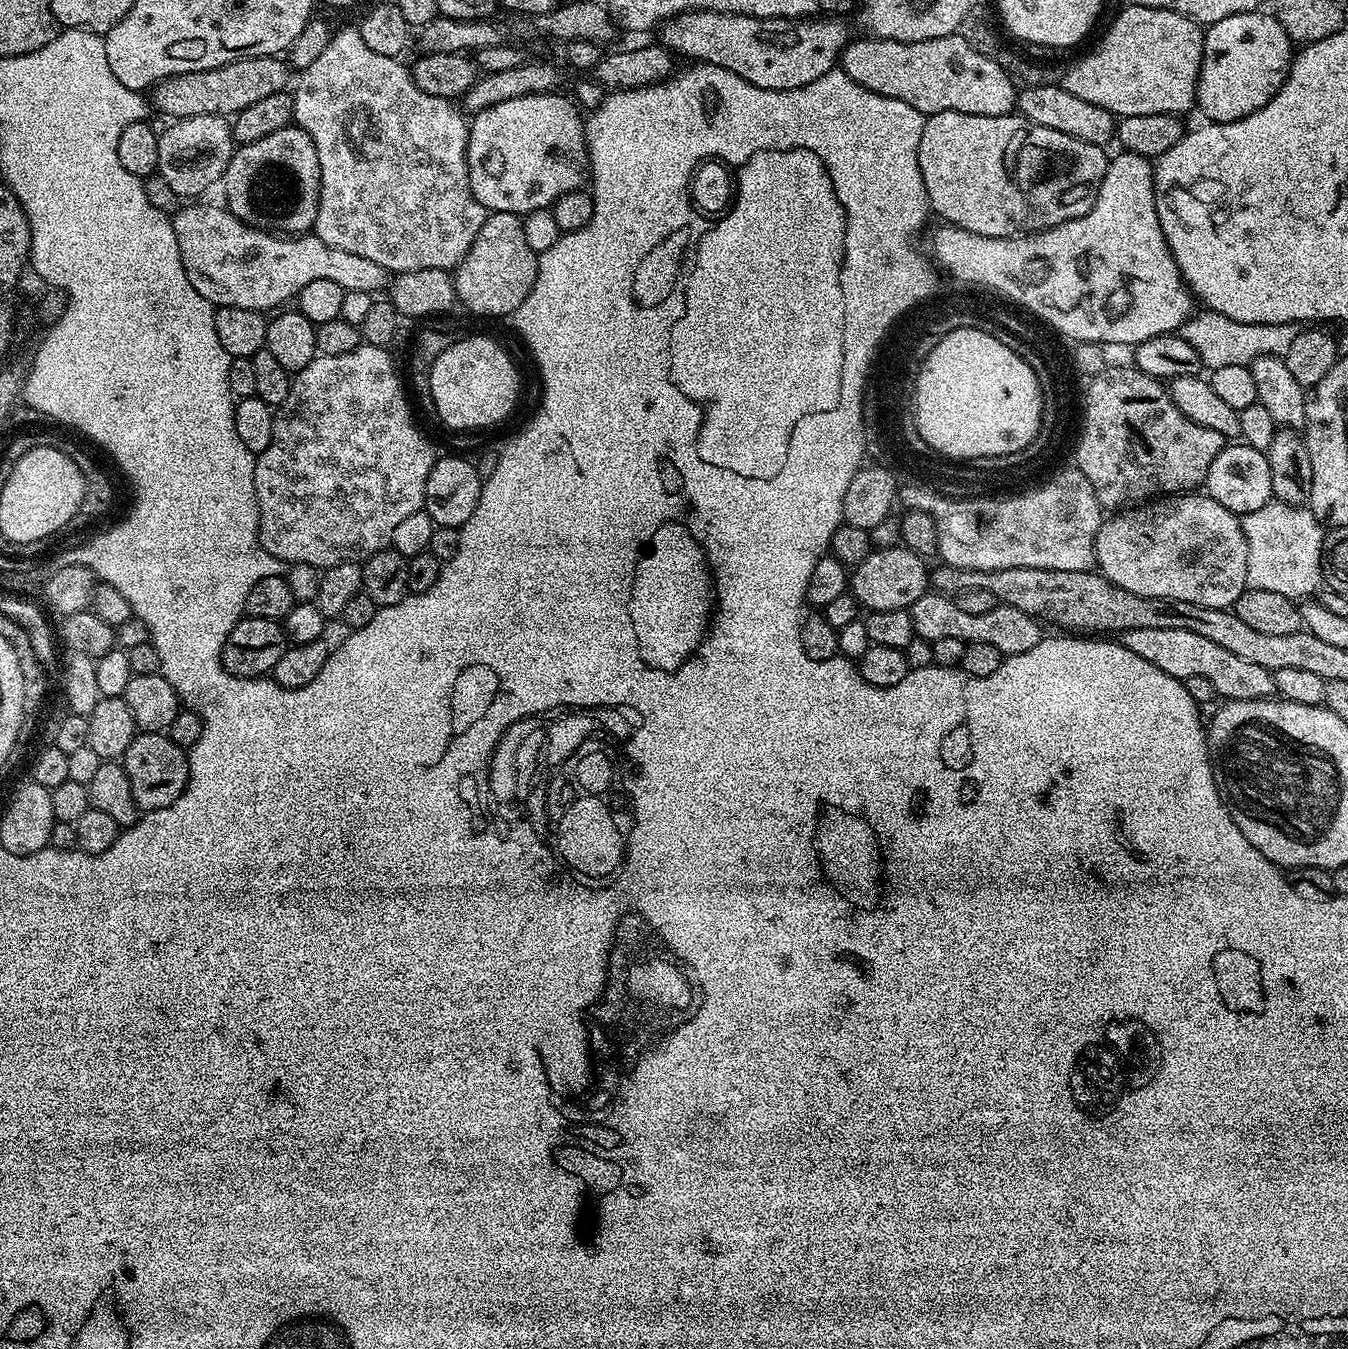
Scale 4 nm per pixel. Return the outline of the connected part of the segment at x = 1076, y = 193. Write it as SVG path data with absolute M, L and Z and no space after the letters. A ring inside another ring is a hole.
M958 110L931 113L922 126L922 142L918 142L918 166L922 170L922 182L926 186L928 206L933 213L941 216L945 225L961 228L979 236L1019 236L1030 232L1041 232L1059 224L1070 222L1074 218L1082 218L1096 204L1096 195L1100 189L1102 178L1106 174L1110 156L1101 145L1082 142L1070 134L1062 134L1062 130L1050 130L1050 126L1038 126L1025 116L1009 114L1007 116L979 116L978 114L962 114Z

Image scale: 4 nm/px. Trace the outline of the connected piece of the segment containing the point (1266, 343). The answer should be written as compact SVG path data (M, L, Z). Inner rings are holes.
M1200 310L1178 329L1178 335L1198 352L1198 358L1205 369L1218 366L1250 366L1263 356L1283 358L1286 350L1294 343L1298 331L1294 324L1255 324L1254 322L1234 322L1226 314L1211 310Z

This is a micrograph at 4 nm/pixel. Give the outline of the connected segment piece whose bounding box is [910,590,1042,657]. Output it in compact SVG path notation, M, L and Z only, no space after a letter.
M935 590L924 593L918 602L911 606L912 621L917 636L934 641L938 638L958 638L965 642L990 642L990 646L998 646L1005 657L1026 654L1026 650L1038 646L1042 639L1041 621L1009 604L997 603L994 610L986 614L966 614L958 610L955 599L951 595Z

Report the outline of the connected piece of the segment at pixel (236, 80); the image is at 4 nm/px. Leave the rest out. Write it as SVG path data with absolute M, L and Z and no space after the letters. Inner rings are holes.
M251 56L235 60L229 64L223 64L210 70L198 70L197 72L187 72L171 76L161 80L150 92L150 104L153 109L156 108L164 116L172 116L176 120L185 120L191 116L201 116L202 114L214 114L225 118L235 118L239 112L246 110L246 106L258 102L261 98L267 98L270 94L278 94L289 87L288 70L289 65L283 64L280 56Z

